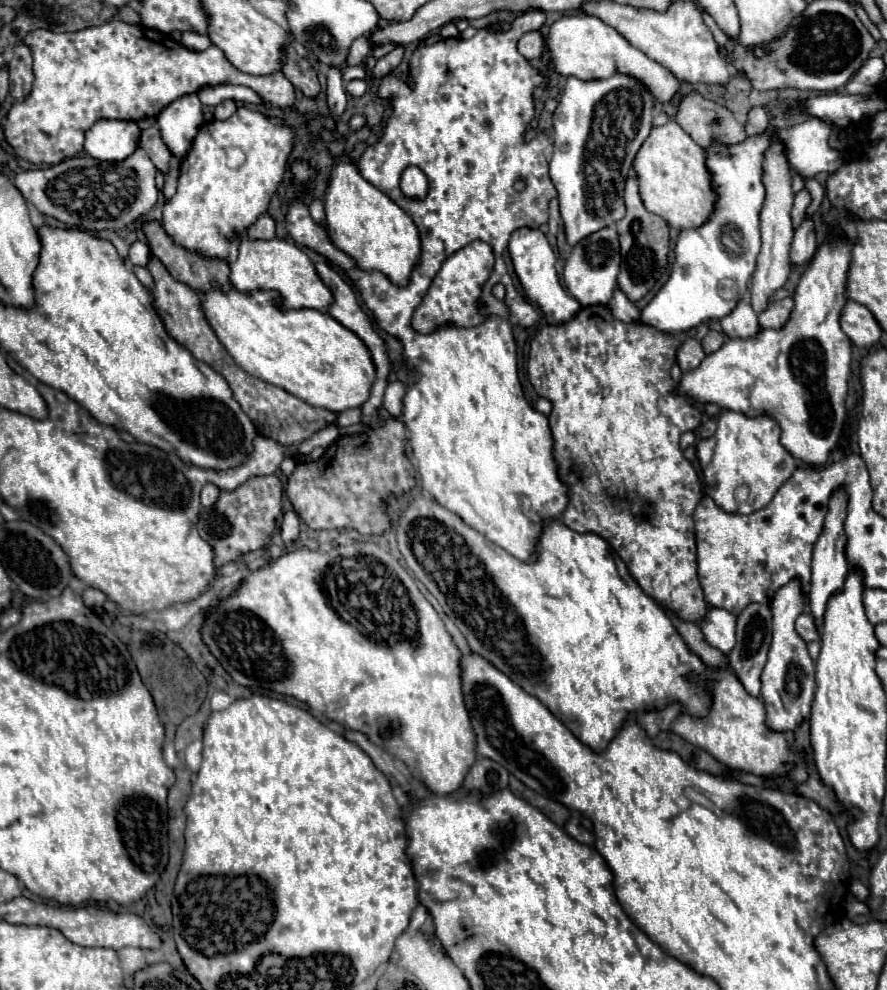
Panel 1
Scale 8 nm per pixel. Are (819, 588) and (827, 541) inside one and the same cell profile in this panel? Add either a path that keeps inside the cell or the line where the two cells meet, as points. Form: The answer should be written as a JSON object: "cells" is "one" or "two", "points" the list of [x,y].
{"cells":"one","points":[[818,586],[829,552]]}

